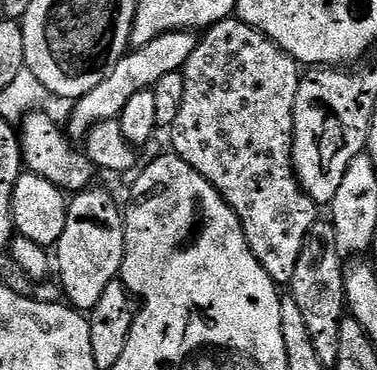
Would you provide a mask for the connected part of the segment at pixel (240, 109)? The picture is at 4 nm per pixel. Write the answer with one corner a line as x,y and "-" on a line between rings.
239,17
212,24
203,35
190,61
182,68
186,93
182,109
178,109
178,117
170,128
171,150
202,173
232,206
254,257
268,276
277,285
291,284
302,245
318,222
318,205
300,188
296,170
292,168
294,101
302,78
301,64
290,58
273,39
266,38

